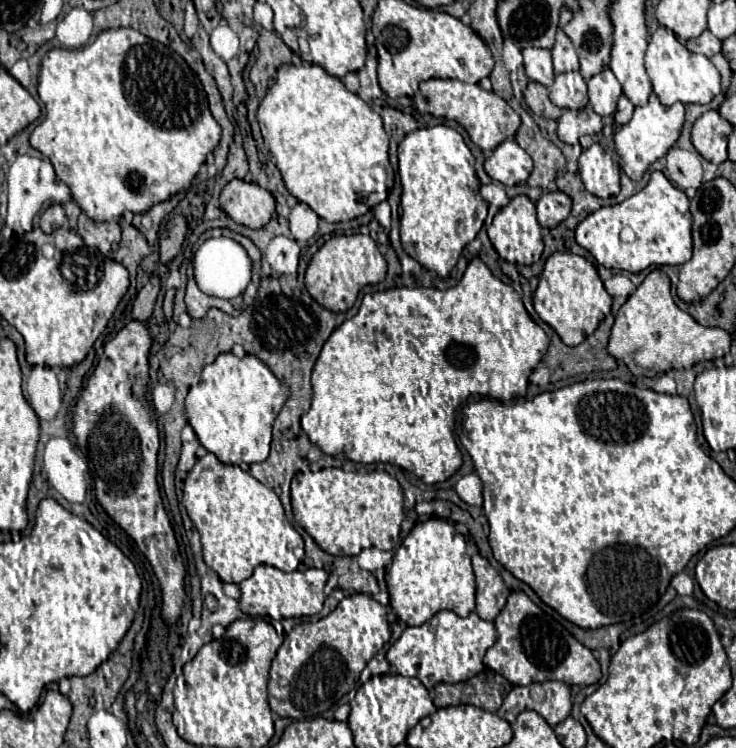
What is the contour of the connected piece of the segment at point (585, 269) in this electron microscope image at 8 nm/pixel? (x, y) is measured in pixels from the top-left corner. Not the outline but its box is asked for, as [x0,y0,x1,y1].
[533,253,612,345]

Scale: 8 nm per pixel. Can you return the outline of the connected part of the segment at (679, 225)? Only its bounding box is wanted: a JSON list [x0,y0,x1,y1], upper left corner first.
[576,171,692,273]

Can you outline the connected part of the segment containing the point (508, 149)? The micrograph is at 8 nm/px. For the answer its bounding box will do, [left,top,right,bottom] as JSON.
[484,139,532,185]

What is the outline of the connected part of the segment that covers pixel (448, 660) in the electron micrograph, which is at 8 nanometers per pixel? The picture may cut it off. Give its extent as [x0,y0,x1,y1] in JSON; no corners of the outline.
[386,611,496,689]

